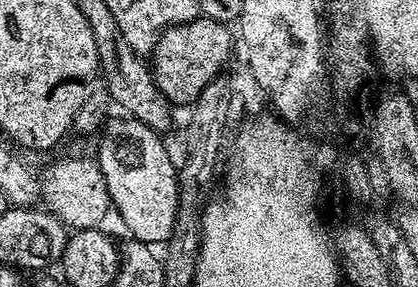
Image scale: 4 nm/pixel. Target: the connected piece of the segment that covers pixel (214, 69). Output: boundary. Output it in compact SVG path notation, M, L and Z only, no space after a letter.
M200 18L184 24L172 24L170 28L165 28L159 33L149 56L149 67L154 73L155 82L161 94L168 102L175 106L178 104L194 105L202 91L224 71L222 70L223 63L231 56L230 31L232 32L232 29L222 24L220 20Z

